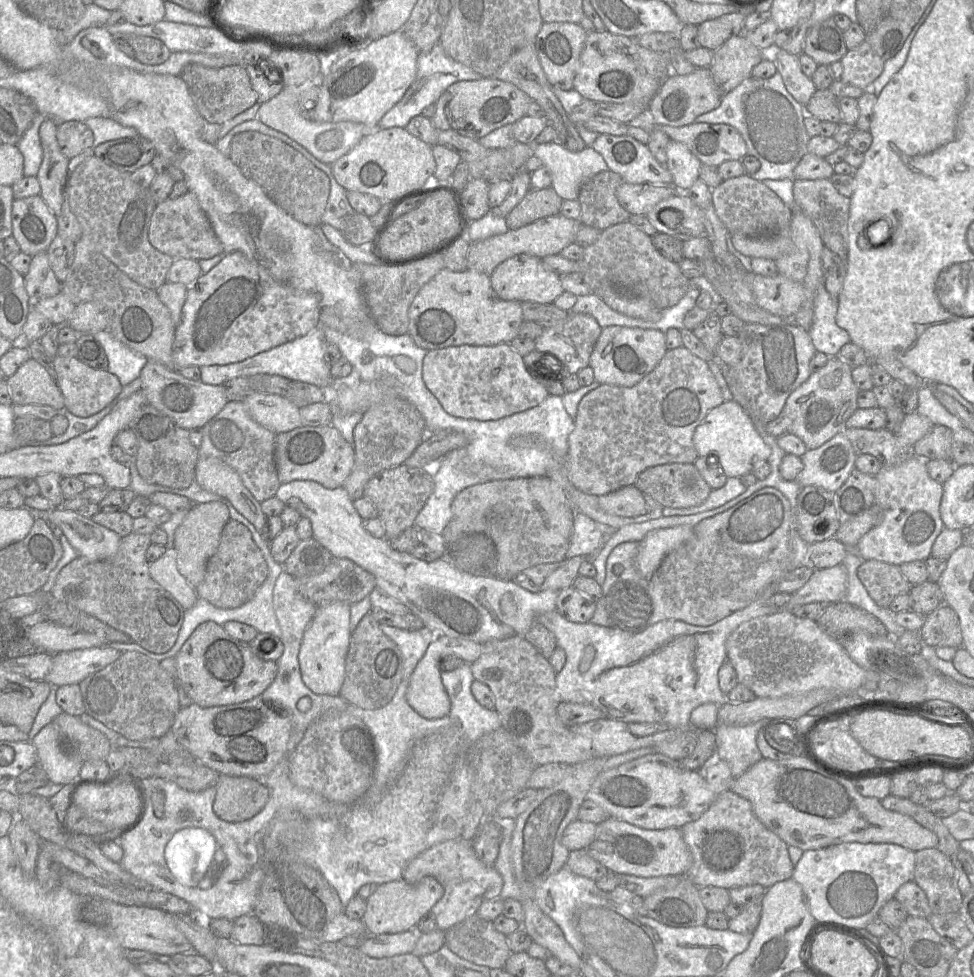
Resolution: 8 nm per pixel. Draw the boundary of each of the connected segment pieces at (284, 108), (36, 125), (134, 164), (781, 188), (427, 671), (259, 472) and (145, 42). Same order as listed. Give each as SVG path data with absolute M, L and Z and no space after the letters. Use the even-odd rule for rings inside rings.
M307 80L301 85L284 87L278 95L260 105L257 119L301 144L321 162L332 165L364 137L380 128L379 124L377 127L369 127L366 124L352 121L318 122L302 115L299 107L300 96L303 92L318 85L319 80Z
M38 112L33 118L30 127L24 133L21 140L16 144L18 150L23 155L24 176L37 177L43 160L43 150L40 141L39 129L45 119L46 117Z
M140 135L103 142L93 149L103 162L127 173L149 164L156 156L153 144Z
M776 72L767 79L749 77L727 94L714 110L699 115L696 123L725 123L735 127L743 137L747 152L761 163L759 170L749 174L772 189L789 207L794 208L794 170L808 152L810 136L804 119L806 110L787 91L782 76Z
M436 635L411 675L406 692L408 704L420 716L429 720L440 719L447 716L451 710L451 700L441 679L439 667L441 658L449 654L454 654L464 660L464 662L471 664L480 657L481 653L482 644L480 643L446 635Z
M230 401L202 427L202 442L198 447L201 457L216 457L233 468L244 486L258 501L276 495L281 483L275 462L276 433L256 422L242 401Z
M115 33L113 38L125 39L127 45L134 49L138 61L147 65L164 63L171 55L170 49L159 39L129 33Z

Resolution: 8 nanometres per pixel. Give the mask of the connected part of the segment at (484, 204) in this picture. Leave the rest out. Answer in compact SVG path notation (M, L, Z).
M470 178L460 195L460 209L469 228L472 221L482 218L490 210L490 183L481 178Z

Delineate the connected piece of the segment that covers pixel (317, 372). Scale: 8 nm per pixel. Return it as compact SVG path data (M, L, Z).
M317 327L304 336L260 352L243 361L225 365L201 366L201 381L210 385L223 385L237 377L251 377L256 374L282 376L292 381L300 381L319 387L333 387L330 366L324 360L326 337Z

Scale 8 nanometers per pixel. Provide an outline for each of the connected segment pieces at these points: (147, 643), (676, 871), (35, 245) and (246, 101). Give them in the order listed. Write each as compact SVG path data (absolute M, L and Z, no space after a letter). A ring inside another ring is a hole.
M131 532L121 538L114 556L90 561L81 556L68 563L57 576L51 595L110 627L126 634L145 650L162 654L175 644L185 616L179 602L150 576L146 551L150 535Z
M607 818L597 825L594 839L586 850L610 872L638 877L686 875L693 862L680 828L648 830L615 818Z
M40 195L14 199L12 203L11 221L12 236L17 241L21 251L31 257L38 253L46 252L58 234L57 216L50 211Z
M193 63L186 65L179 76L187 84L198 113L209 123L222 125L257 103L258 95L244 66L214 68Z

